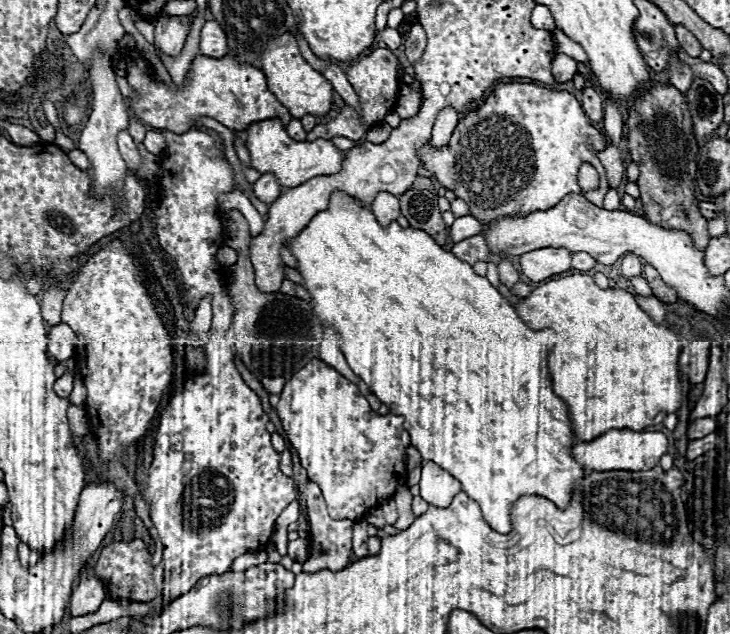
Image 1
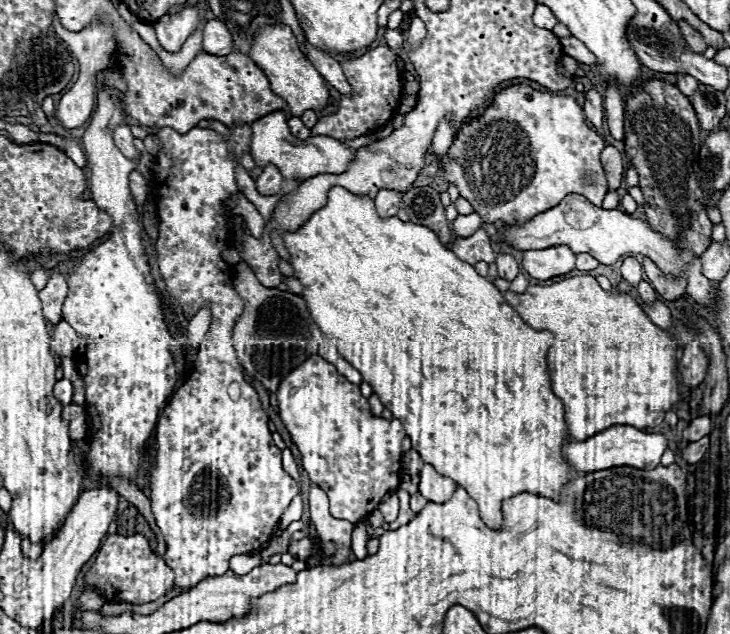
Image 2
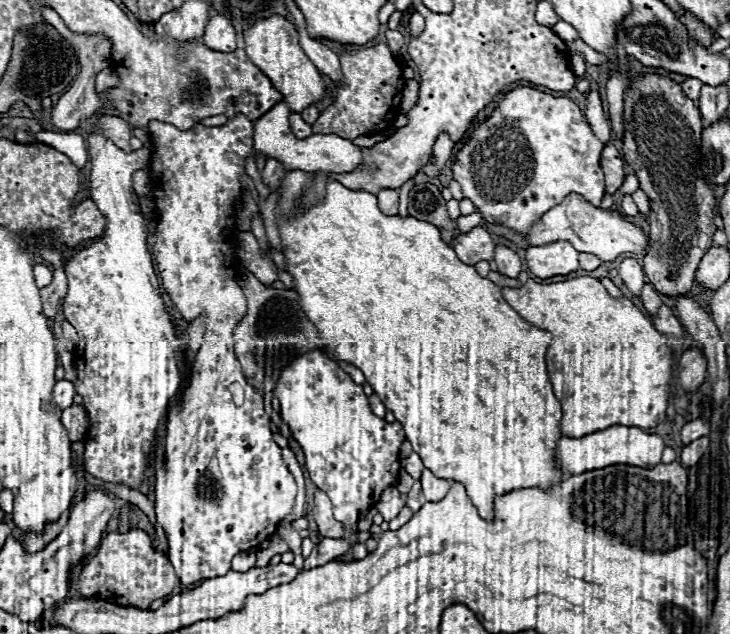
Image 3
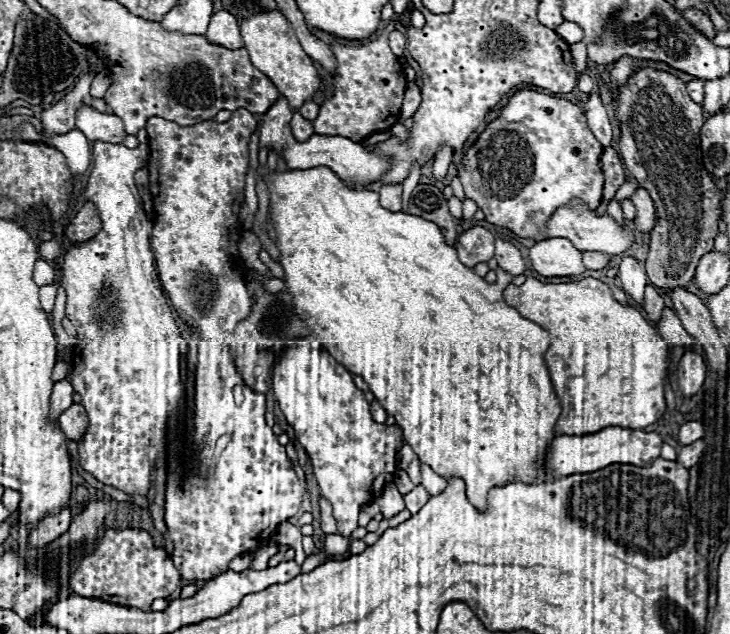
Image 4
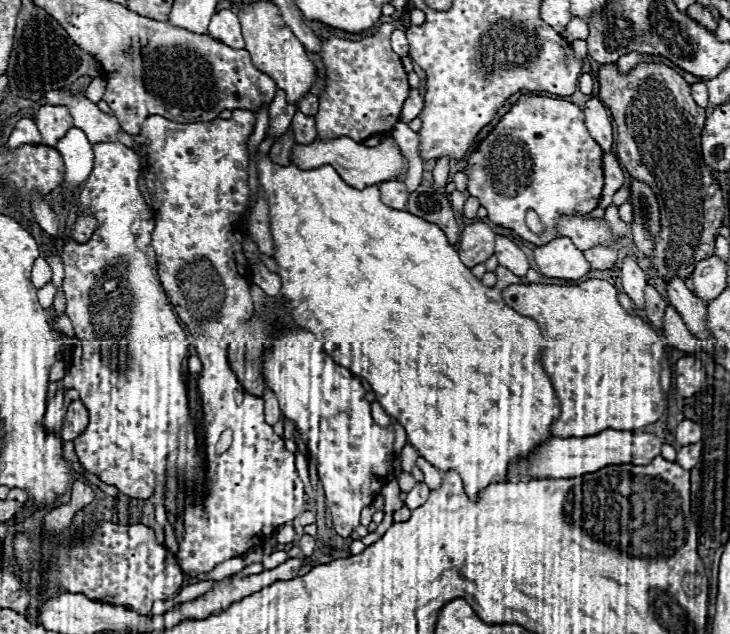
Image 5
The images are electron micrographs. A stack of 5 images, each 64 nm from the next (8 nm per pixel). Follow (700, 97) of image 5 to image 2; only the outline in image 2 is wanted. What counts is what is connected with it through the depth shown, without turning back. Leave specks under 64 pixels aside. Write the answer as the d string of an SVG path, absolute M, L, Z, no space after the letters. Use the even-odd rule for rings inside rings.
M678 72L678 74L676 74L676 86L680 88L682 94L692 96L694 90L698 88L698 82L696 82L696 78L692 78L690 74L682 74L682 72Z

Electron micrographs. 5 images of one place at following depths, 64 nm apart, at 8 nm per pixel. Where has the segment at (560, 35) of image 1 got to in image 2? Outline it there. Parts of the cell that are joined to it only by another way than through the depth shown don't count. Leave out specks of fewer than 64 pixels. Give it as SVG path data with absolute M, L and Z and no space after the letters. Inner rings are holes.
M560 38L560 44L562 44L564 54L572 54L572 58L576 58L578 62L582 62L582 64L594 64L596 62L596 58L588 52L588 48L580 40L574 40L574 44L572 44L570 38Z

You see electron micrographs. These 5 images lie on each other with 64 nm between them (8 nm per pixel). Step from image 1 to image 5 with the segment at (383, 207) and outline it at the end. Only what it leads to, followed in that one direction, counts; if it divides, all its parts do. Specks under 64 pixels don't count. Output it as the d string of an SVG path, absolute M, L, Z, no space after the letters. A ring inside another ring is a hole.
M390 180L390 182L382 182L380 184L380 196L382 202L386 206L392 206L396 210L402 210L406 206L408 194L406 194L406 186L400 180Z

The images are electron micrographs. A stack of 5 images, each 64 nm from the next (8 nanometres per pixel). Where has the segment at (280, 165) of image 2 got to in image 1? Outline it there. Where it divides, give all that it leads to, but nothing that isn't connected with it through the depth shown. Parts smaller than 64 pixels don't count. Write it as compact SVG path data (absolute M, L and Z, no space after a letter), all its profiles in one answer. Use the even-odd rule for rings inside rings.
M278 118L250 124L248 126L246 148L250 152L252 168L256 168L260 174L272 172L276 176L276 180L280 182L280 186L286 186L286 188L300 186L314 176L336 174L342 168L342 160L346 156L346 152L338 150L330 140L316 140L316 142L296 142L296 140L292 140L286 134L286 130L284 130L284 126Z

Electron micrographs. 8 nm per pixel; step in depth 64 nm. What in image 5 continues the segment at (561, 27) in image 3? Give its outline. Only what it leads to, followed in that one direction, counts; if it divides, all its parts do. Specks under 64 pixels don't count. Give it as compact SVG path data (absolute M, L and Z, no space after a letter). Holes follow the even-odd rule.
M572 18L572 20L568 22L568 26L564 28L562 36L564 36L568 42L586 40L586 38L588 38L588 26L586 26L584 20L580 20L580 18Z

